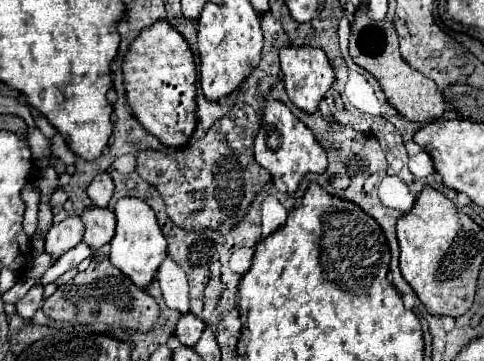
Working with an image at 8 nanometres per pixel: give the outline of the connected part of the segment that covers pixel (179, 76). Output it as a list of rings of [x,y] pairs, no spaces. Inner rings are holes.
[[[158,19],[132,41],[122,73],[128,105],[142,127],[164,145],[184,145],[196,125],[196,63],[186,39],[166,19]]]

